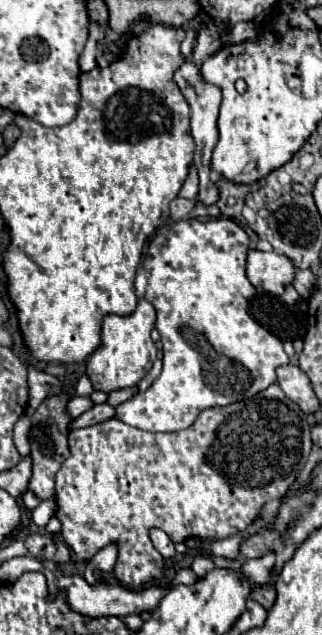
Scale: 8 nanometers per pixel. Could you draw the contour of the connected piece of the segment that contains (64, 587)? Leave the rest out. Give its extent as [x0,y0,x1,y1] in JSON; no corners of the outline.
[57,576,167,618]

